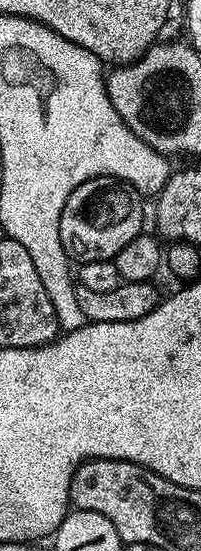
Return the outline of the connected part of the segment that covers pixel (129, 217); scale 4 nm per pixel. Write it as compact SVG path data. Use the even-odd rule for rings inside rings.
M107 176L83 182L69 195L61 215L61 243L68 258L77 263L112 260L142 232L142 198L135 188Z

